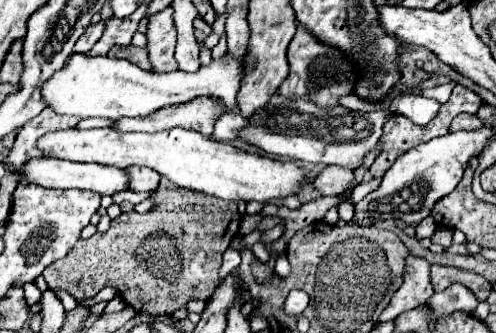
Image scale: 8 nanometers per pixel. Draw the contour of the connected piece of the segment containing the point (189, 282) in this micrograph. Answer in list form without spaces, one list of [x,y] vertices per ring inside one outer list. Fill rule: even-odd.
[[[160,178],[160,186],[156,192],[150,194],[150,200],[154,202],[154,208],[150,212],[138,214],[128,212],[120,214],[112,220],[108,232],[100,234],[96,232],[90,240],[78,240],[72,252],[68,252],[66,258],[52,262],[48,270],[44,270],[44,278],[50,286],[50,290],[66,290],[72,294],[78,302],[94,298],[102,288],[112,286],[118,290],[120,298],[130,304],[136,312],[152,314],[152,316],[172,316],[176,310],[182,310],[192,300],[208,300],[218,286],[218,272],[222,266],[222,254],[234,240],[240,228],[240,214],[238,214],[238,202],[220,200],[216,196],[178,188],[166,178]],[[142,308],[172,308],[168,310],[142,310]]]

